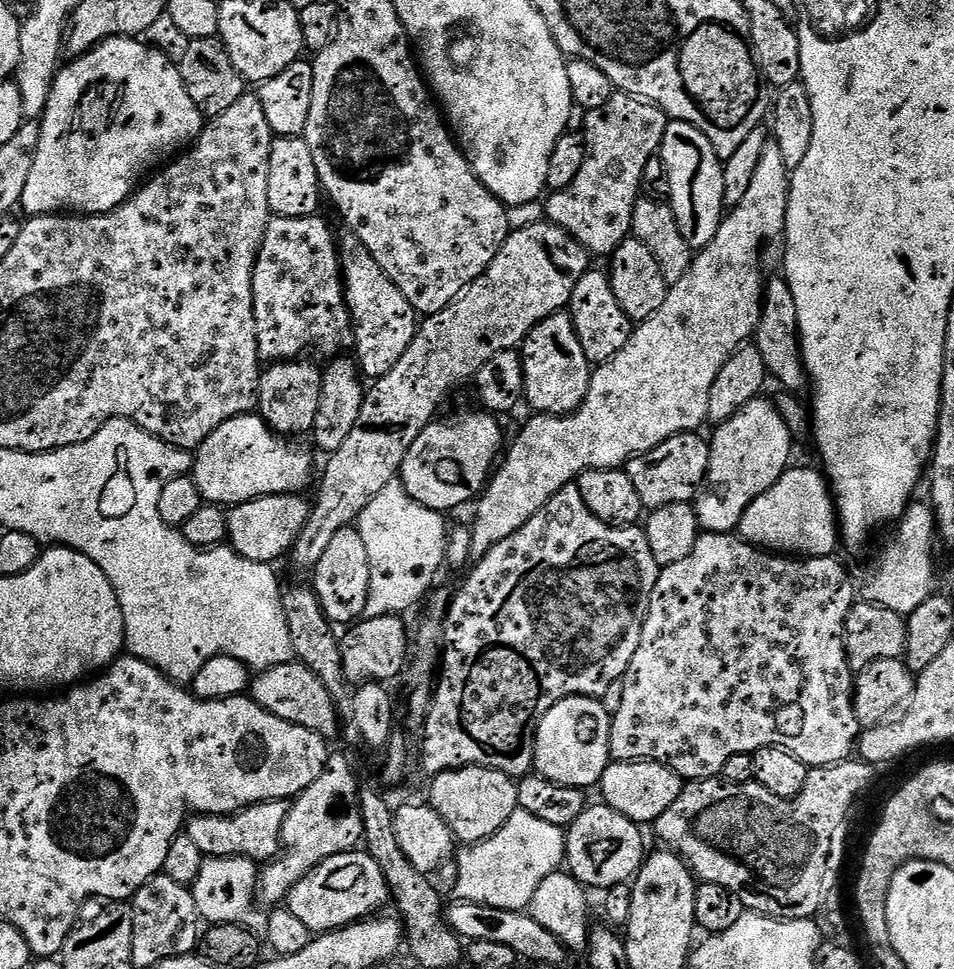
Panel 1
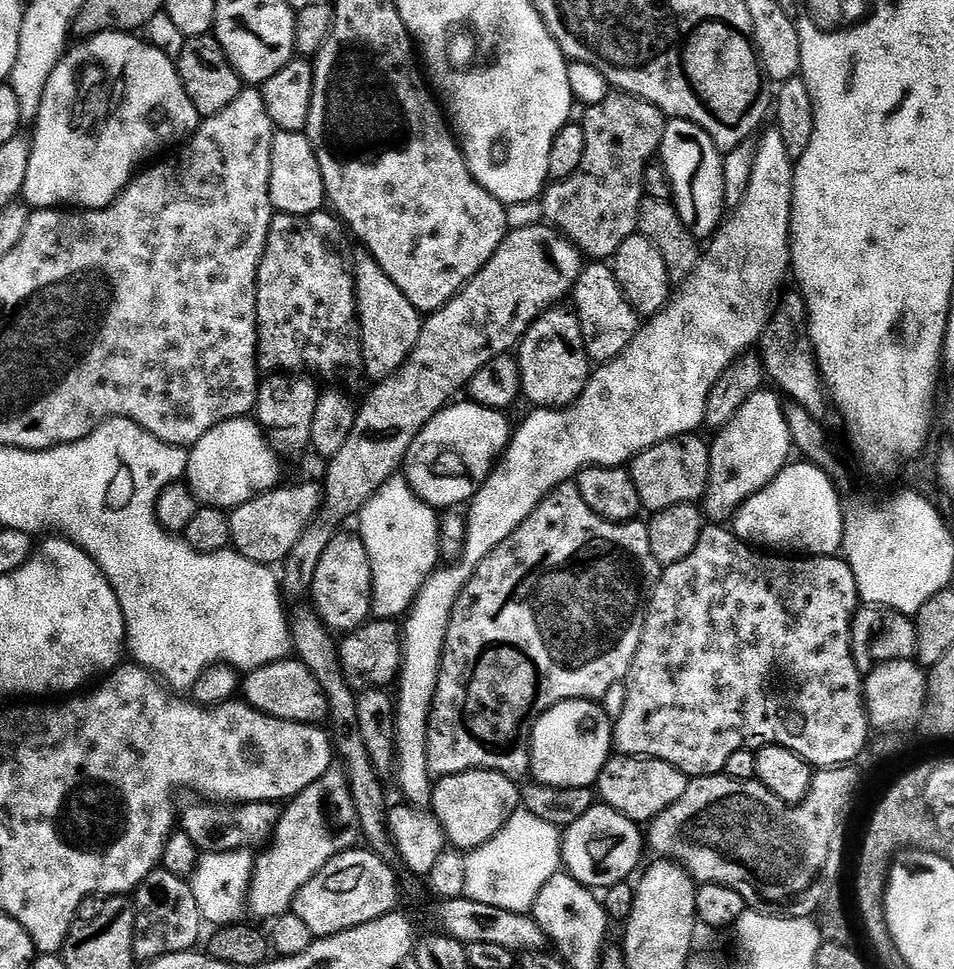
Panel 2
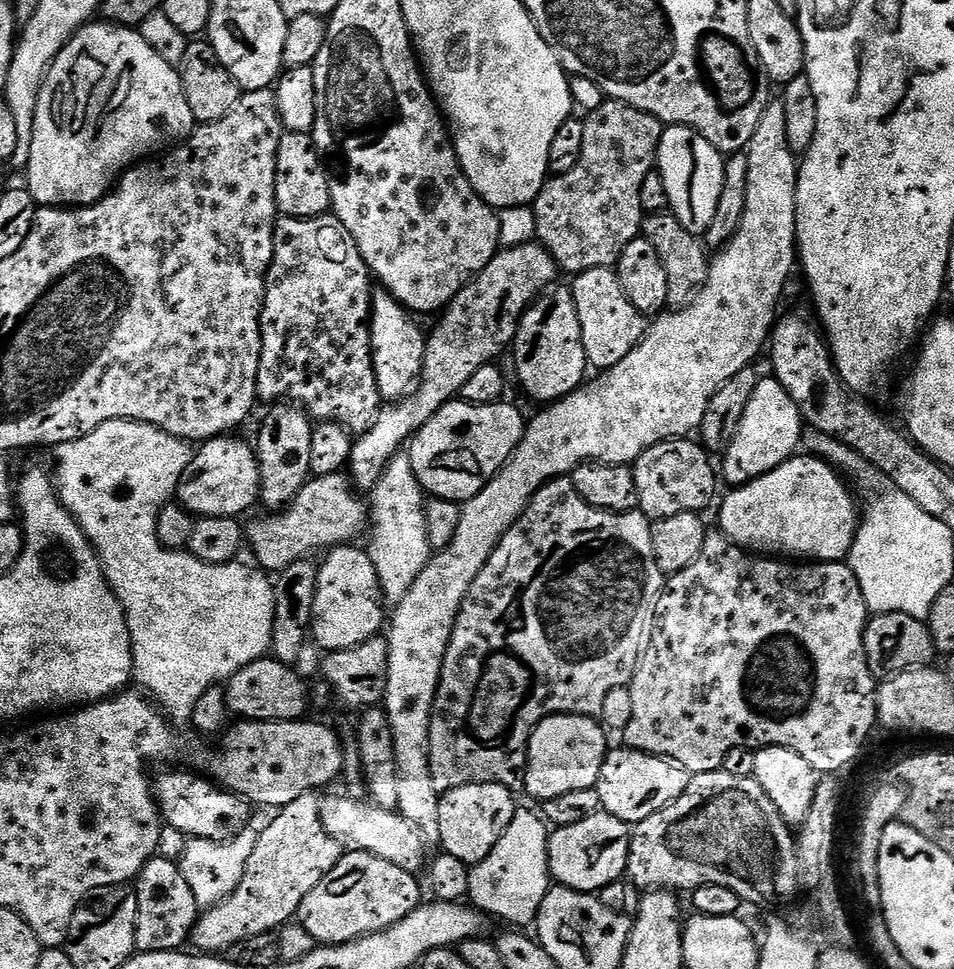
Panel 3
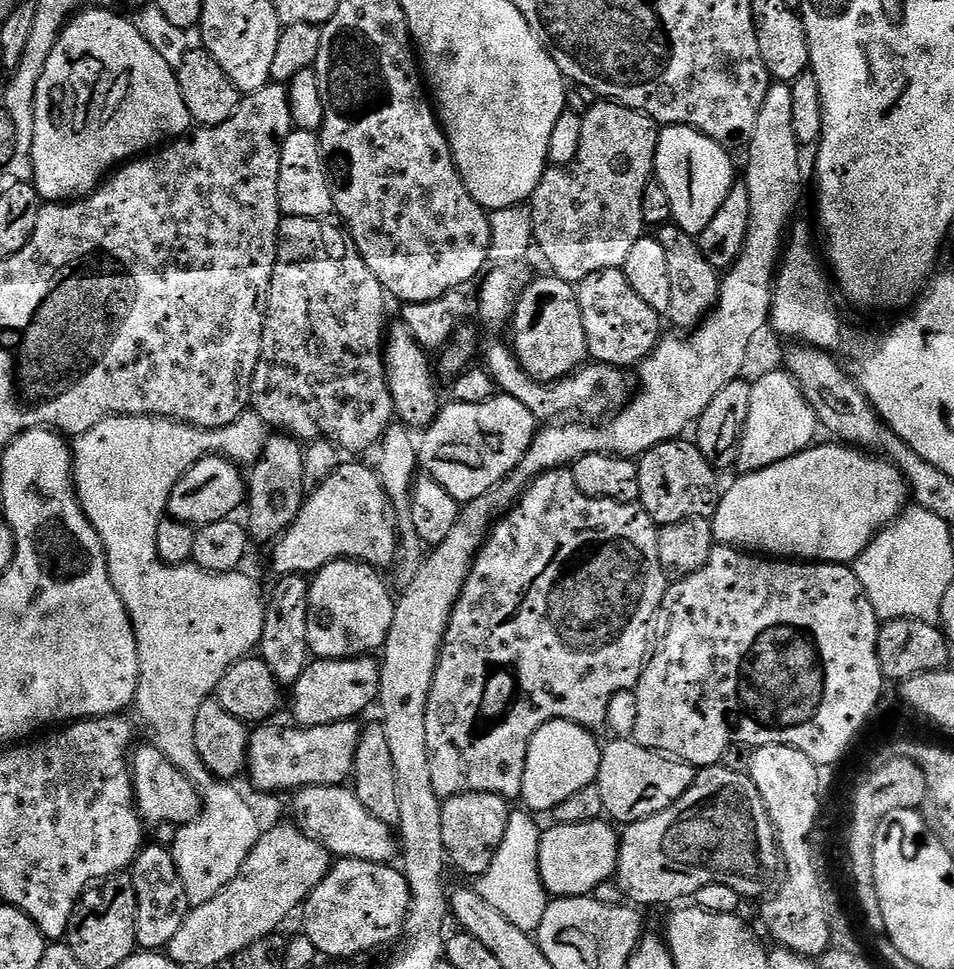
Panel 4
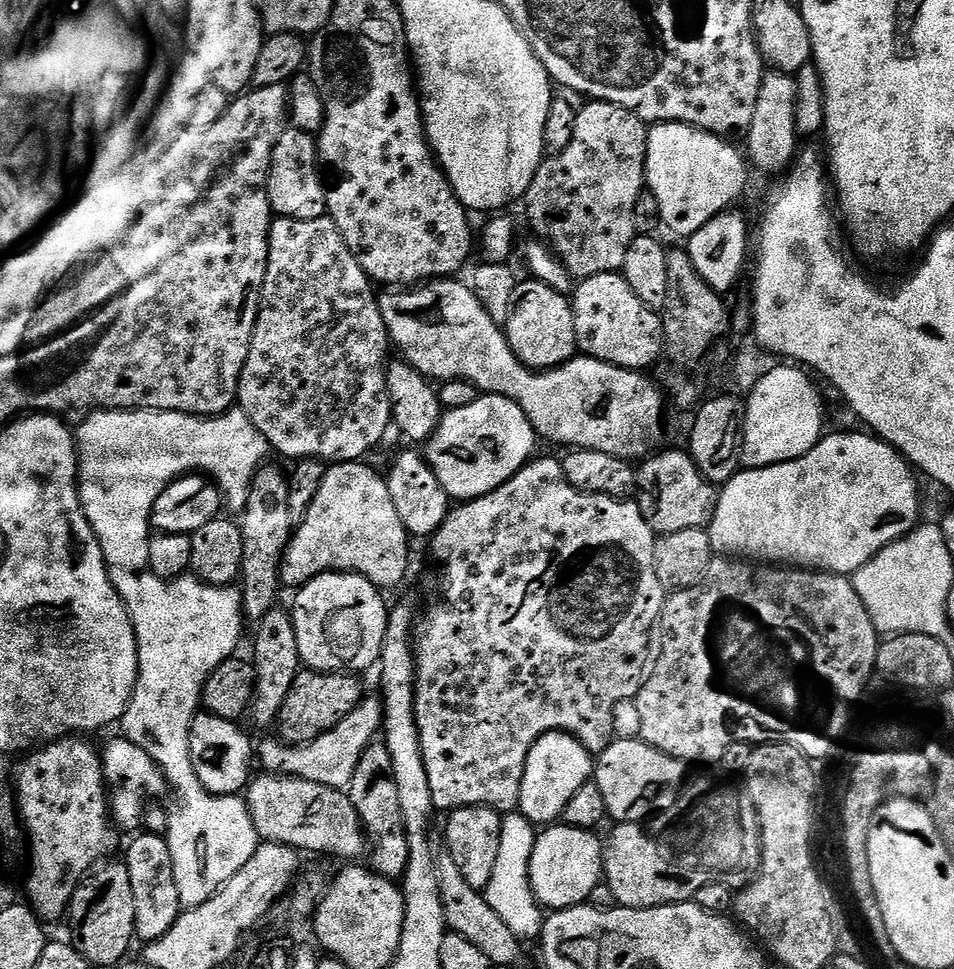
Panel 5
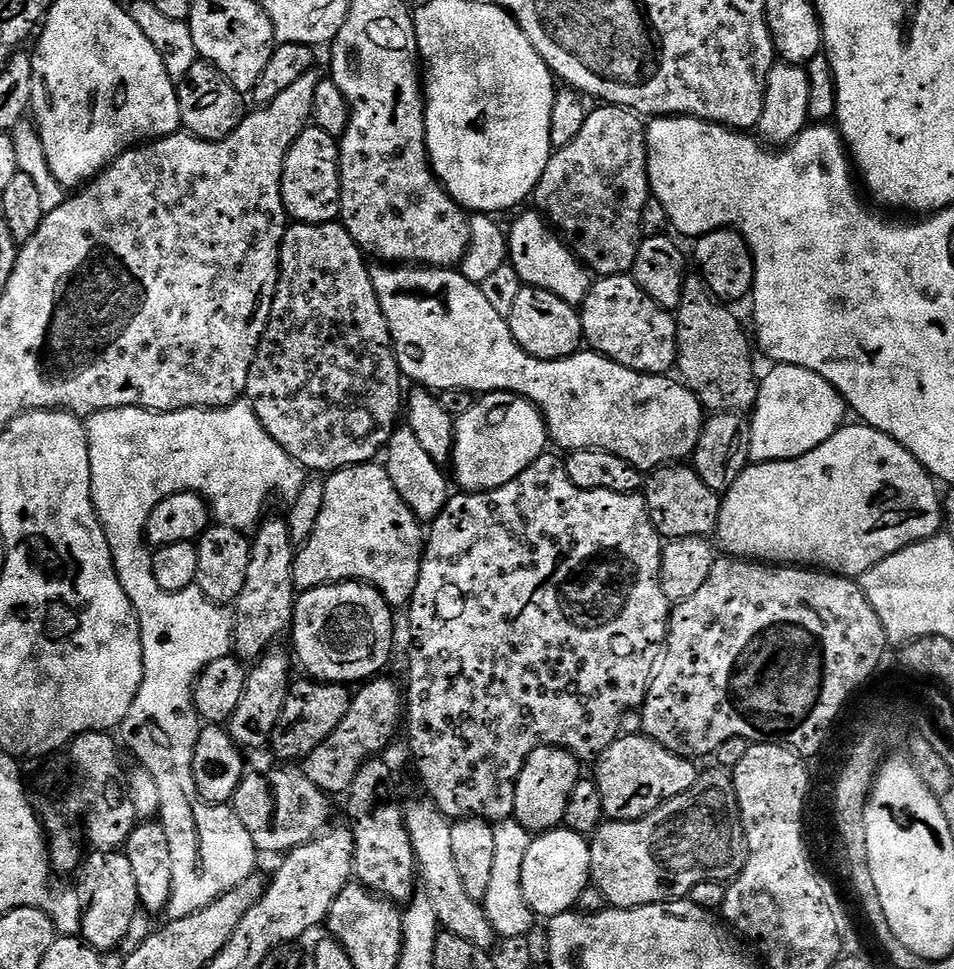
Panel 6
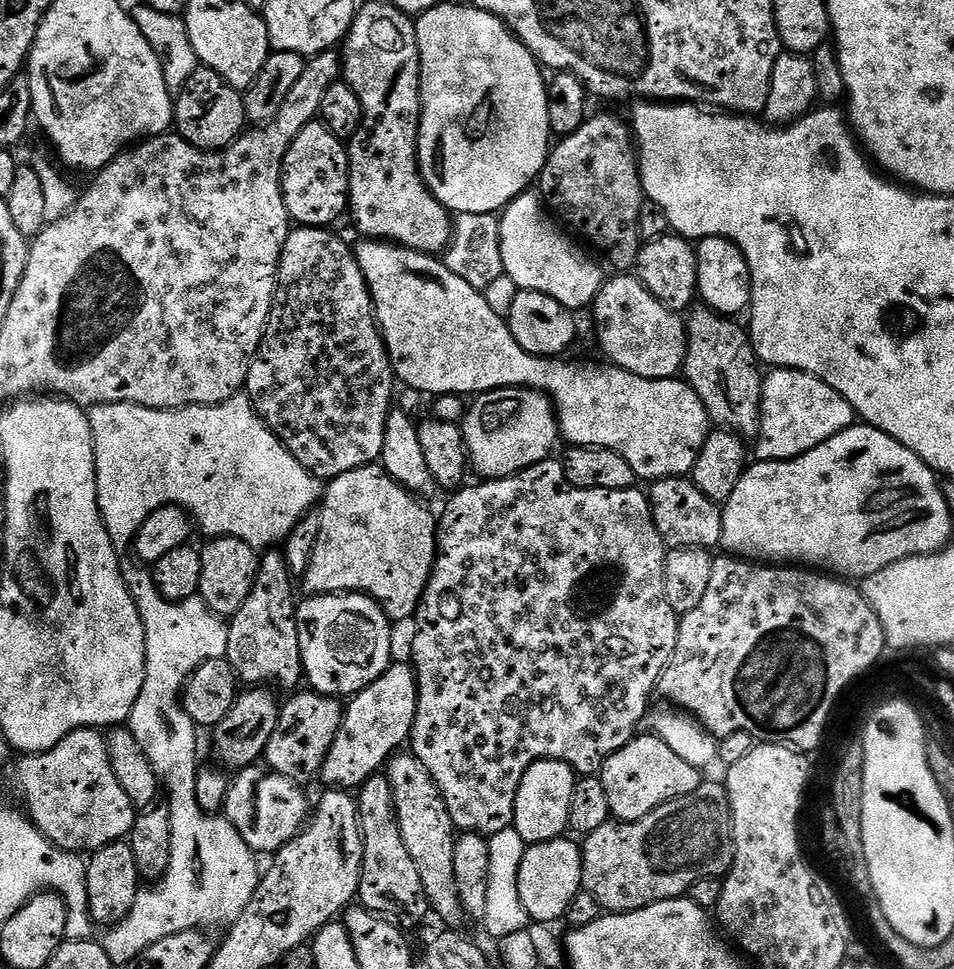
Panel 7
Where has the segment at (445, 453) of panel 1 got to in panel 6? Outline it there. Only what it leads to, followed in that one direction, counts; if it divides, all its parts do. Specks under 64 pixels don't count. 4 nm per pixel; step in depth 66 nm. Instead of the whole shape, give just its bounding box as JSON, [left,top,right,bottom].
[450,392,549,492]

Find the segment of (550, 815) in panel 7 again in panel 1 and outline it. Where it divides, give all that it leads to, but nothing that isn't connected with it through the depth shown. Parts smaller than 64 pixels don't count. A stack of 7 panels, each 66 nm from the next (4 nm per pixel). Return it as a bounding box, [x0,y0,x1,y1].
[534,696,613,790]

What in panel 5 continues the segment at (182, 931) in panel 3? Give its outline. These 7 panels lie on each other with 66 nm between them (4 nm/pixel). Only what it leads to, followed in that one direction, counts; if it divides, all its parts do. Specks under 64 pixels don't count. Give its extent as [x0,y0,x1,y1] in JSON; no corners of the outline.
[122,834,181,942]

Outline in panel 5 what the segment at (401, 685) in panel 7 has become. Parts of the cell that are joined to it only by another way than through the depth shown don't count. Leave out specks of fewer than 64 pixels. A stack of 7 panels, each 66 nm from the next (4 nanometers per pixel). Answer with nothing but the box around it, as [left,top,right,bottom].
[258,698,384,789]

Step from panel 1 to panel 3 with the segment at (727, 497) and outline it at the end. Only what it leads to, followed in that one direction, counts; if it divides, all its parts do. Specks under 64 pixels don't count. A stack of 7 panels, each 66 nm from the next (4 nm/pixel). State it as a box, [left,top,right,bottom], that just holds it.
[719,378,806,486]

